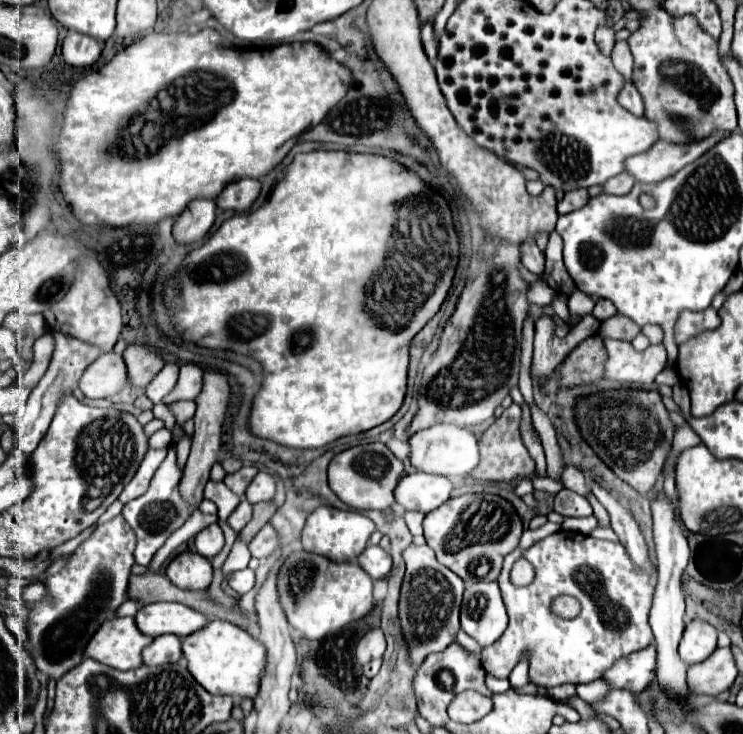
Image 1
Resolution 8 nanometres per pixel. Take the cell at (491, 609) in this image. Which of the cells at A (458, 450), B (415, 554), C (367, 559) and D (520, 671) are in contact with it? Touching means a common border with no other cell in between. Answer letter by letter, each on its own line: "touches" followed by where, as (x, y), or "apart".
A: apart
B: touches (460, 607)
C: apart
D: apart

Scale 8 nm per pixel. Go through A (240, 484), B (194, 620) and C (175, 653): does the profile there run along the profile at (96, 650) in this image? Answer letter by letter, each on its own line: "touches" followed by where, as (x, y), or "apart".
A: apart
B: touches (141, 630)
C: touches (143, 650)

